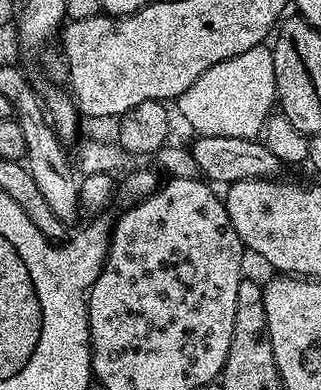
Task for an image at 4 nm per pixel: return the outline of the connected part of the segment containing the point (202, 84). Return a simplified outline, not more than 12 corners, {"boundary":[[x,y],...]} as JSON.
{"boundary":[[261,45],[177,99],[196,135],[258,139],[276,102]]}

